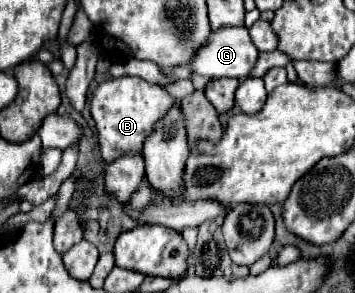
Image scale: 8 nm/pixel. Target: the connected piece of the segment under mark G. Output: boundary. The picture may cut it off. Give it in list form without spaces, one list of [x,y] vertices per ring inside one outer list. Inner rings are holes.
[[[220,28],[220,32],[212,32],[212,36],[208,38],[208,44],[204,48],[200,48],[200,54],[196,54],[196,60],[192,60],[192,72],[208,76],[208,78],[238,78],[244,80],[250,76],[252,68],[256,66],[258,60],[258,48],[252,44],[250,40],[244,40],[242,36],[238,36],[240,28]]]

